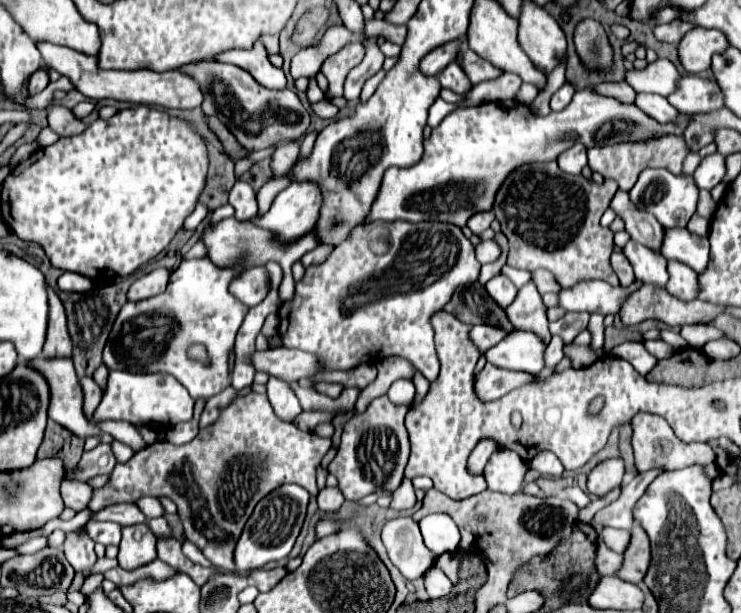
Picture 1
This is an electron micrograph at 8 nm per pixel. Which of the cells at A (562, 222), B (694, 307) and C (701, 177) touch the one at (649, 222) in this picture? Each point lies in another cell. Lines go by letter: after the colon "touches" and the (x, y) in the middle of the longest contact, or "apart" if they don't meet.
A: touches (613, 197)
B: apart
C: apart

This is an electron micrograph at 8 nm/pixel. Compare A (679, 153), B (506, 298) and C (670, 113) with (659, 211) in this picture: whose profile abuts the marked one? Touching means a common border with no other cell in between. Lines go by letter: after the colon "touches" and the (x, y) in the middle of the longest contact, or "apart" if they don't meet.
A: touches (654, 167)
B: apart
C: apart

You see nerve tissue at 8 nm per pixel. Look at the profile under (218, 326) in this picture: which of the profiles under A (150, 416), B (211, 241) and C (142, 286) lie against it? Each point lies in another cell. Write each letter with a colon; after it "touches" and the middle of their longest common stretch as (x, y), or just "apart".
A: touches (159, 372)
B: touches (225, 266)
C: touches (155, 295)

